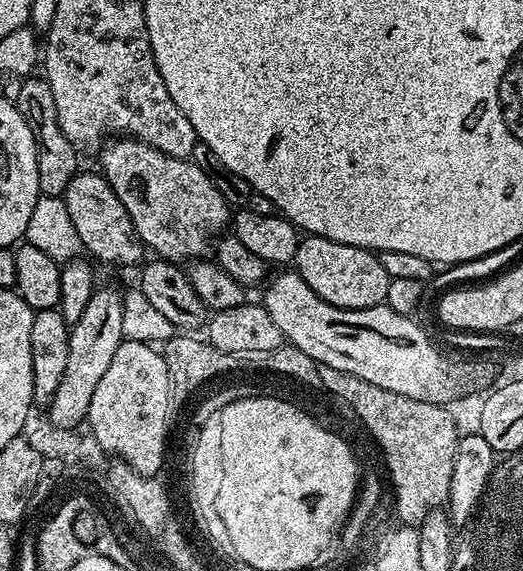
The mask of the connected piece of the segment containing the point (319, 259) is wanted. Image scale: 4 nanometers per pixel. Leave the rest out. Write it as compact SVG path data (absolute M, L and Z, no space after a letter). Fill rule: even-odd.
M307 235L299 244L293 267L309 285L309 289L313 289L313 293L338 307L345 309L377 307L387 298L391 279L385 273L378 254L366 251L363 247Z

